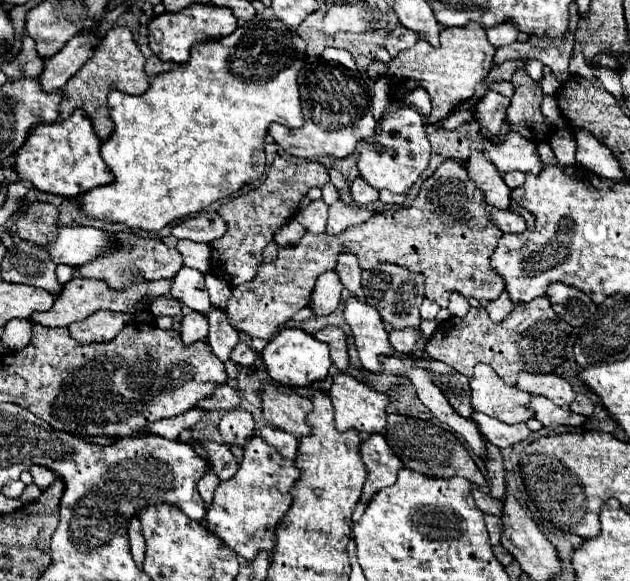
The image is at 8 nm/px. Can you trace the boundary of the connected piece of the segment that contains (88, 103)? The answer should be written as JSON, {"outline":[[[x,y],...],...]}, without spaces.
{"outline":[[[127,27],[109,29],[107,35],[103,37],[103,41],[99,43],[99,47],[95,49],[93,59],[85,61],[83,67],[67,81],[67,85],[63,89],[63,97],[67,101],[61,101],[61,107],[59,107],[61,117],[67,119],[75,109],[83,109],[87,113],[87,117],[91,119],[97,137],[101,137],[101,141],[105,141],[113,133],[113,121],[111,121],[111,115],[107,109],[107,93],[117,89],[117,91],[131,93],[131,95],[143,95],[149,89],[149,77],[147,77],[143,65],[145,65],[145,57],[141,55],[139,47],[135,45],[131,31]]]}

